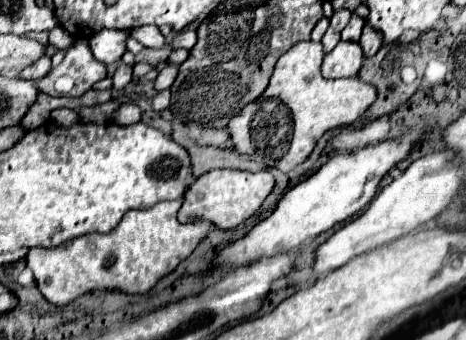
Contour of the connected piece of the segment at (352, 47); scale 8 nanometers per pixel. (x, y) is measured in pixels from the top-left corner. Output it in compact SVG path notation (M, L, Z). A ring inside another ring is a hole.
M340 41L322 63L324 77L356 77L362 67L362 49L358 43Z

